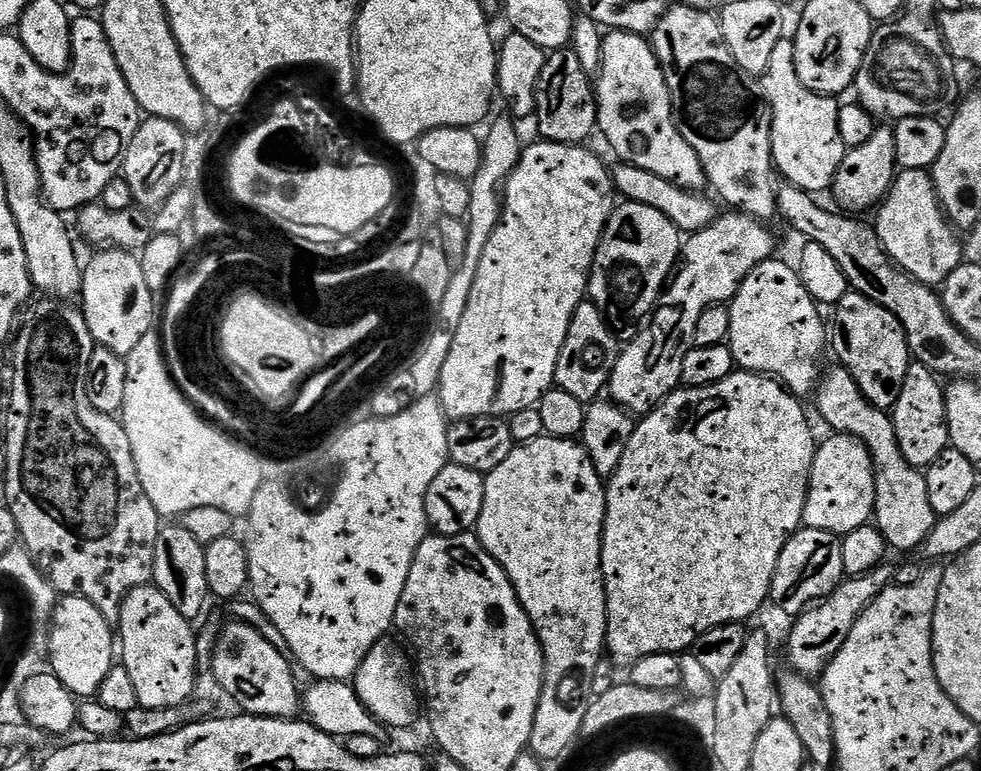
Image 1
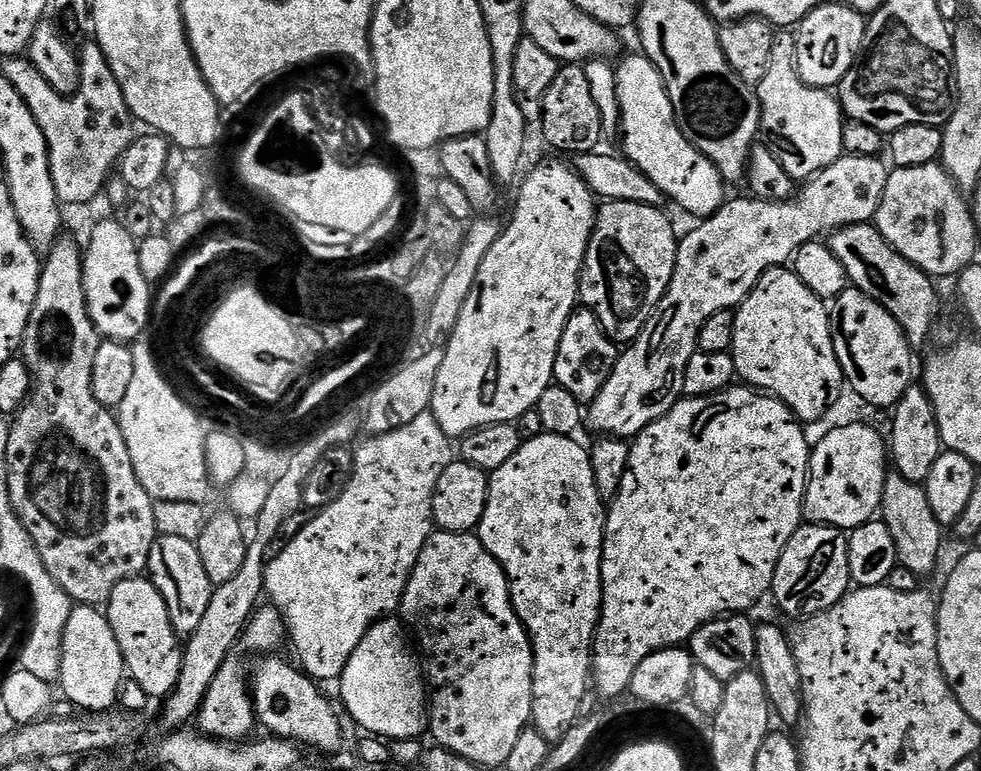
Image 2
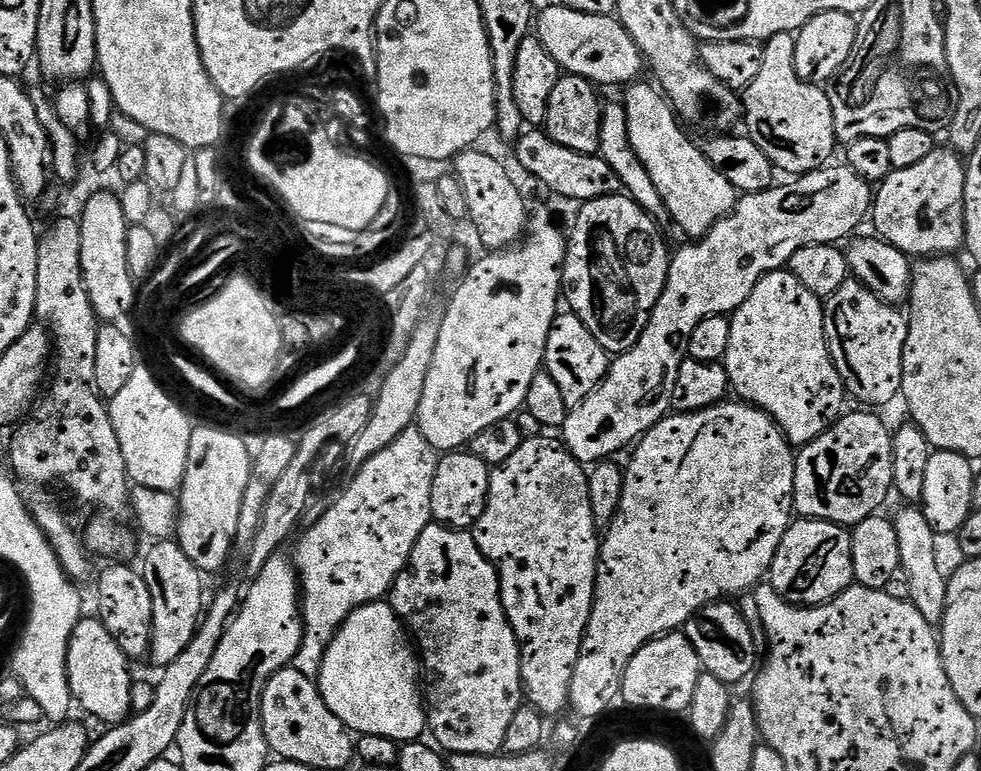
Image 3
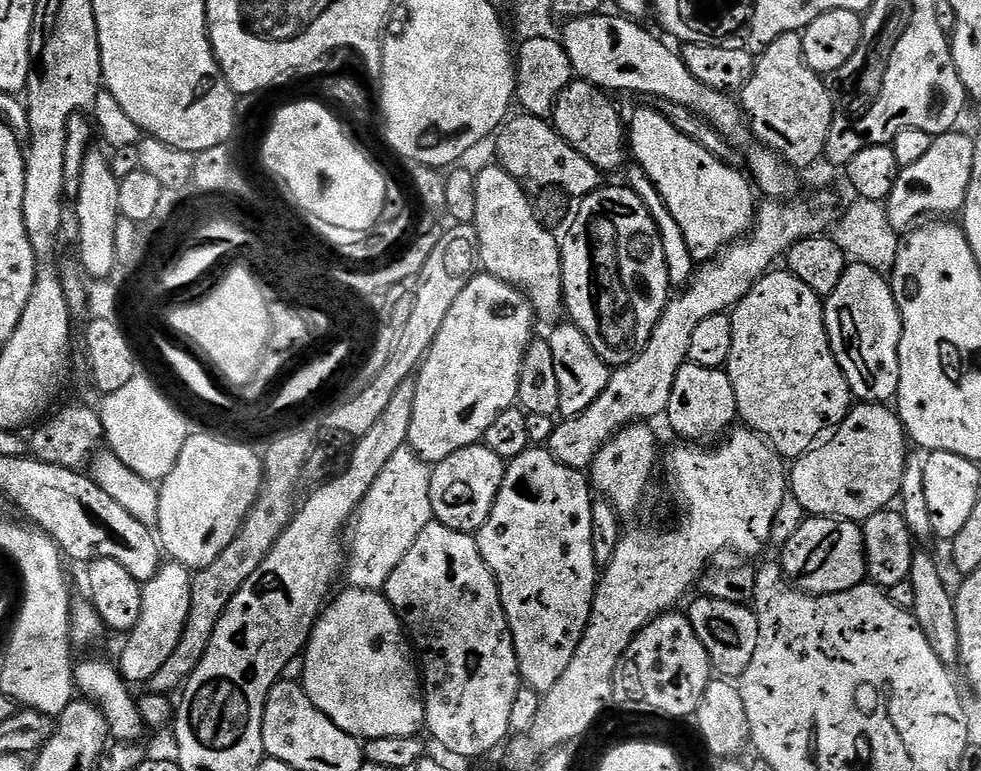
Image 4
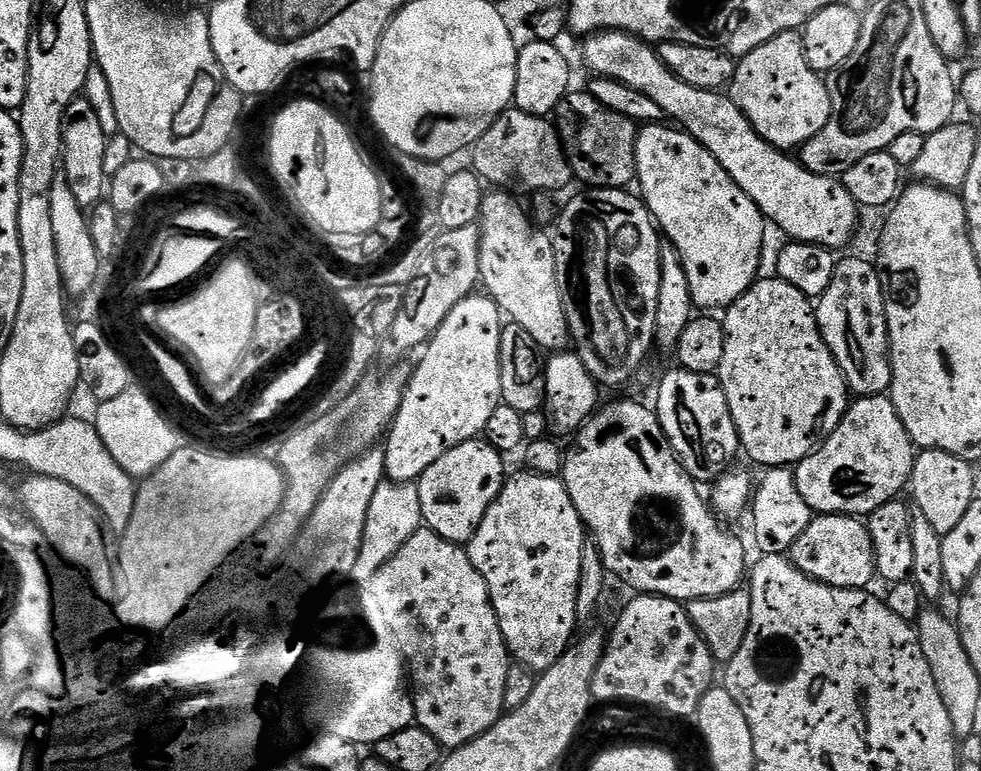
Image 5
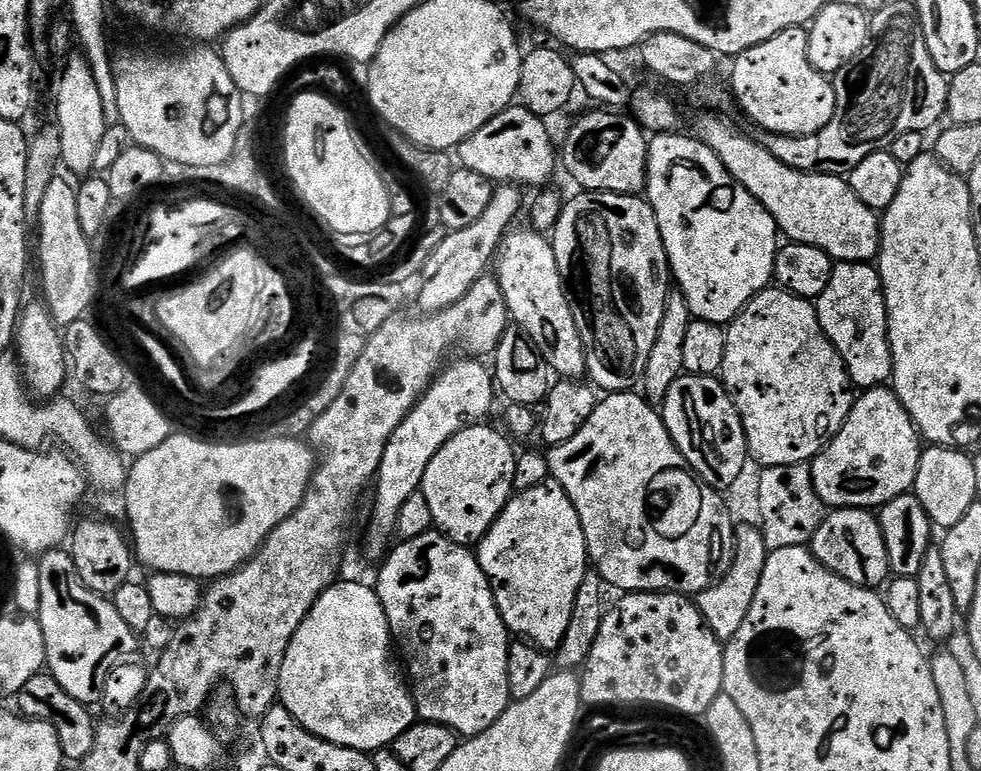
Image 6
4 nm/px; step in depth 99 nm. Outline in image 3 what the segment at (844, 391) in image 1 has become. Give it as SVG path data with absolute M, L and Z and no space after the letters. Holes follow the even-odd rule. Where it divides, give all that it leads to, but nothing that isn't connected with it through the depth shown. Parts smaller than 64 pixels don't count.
M904 506L894 523L898 530L898 546L902 553L902 578L910 586L910 600L913 606L933 626L939 626L944 622L946 614L946 598L948 597L949 577L944 576L940 569L940 552L936 549L938 533L932 529L930 522L926 522L926 514L923 507Z

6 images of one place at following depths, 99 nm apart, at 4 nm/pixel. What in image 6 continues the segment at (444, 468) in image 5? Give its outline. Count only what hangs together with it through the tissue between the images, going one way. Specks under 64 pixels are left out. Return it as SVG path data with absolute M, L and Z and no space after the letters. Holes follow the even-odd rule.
M481 422L465 426L458 434L451 436L446 446L442 446L442 450L430 458L430 466L426 466L422 485L422 495L426 498L426 506L430 506L433 525L449 540L465 546L479 545L481 538L488 533L492 523L502 514L514 495L517 449L512 449L513 441L503 431L495 432L486 425Z

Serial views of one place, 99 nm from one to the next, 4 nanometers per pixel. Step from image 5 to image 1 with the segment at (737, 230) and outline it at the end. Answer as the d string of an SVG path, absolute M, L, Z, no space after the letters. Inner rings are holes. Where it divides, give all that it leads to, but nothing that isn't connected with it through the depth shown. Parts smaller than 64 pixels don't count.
M614 31L603 37L603 60L594 91L599 135L608 139L623 163L650 170L650 174L658 174L658 178L666 178L687 192L700 192L705 187L702 162L678 130L664 71L645 37Z

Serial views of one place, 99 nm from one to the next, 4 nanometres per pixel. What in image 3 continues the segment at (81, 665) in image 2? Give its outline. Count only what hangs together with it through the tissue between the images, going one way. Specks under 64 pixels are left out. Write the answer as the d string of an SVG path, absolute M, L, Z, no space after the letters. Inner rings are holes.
M81 618L68 647L68 681L78 708L107 726L123 724L132 712L134 676L128 673L128 667L128 657L103 622L98 618Z

